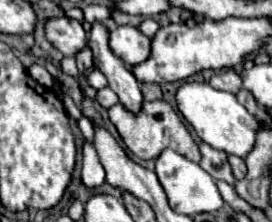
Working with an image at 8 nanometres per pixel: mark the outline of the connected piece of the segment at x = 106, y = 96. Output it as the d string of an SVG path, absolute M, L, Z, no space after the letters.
M104 87L104 89L98 89L96 101L98 101L104 109L108 109L108 107L112 107L112 105L118 101L118 97L116 97L116 93L114 93L110 87Z

